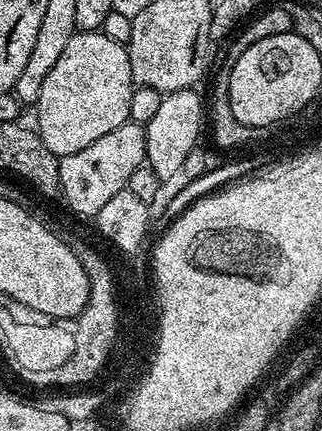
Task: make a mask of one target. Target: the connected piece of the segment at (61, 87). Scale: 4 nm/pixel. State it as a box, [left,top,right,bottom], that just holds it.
[33,30,132,157]

